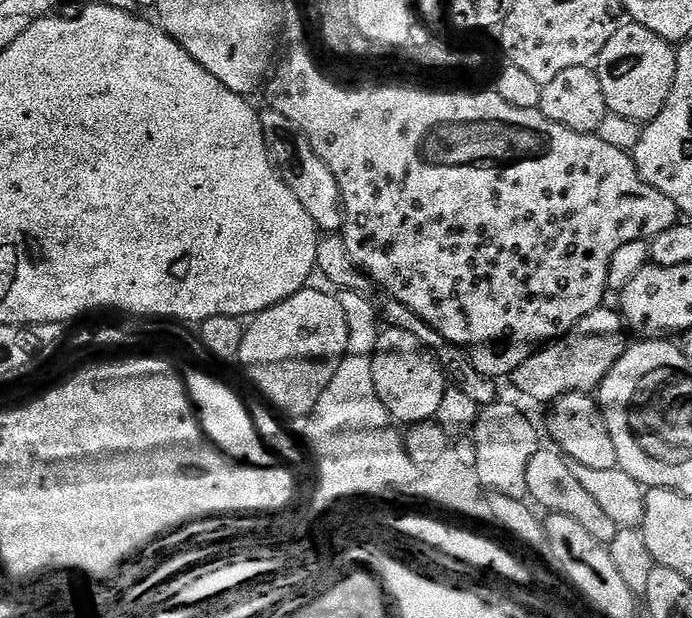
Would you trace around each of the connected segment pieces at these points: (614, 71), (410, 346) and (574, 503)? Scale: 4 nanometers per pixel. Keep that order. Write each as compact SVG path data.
M624 22L596 55L594 71L598 82L602 82L609 113L630 118L643 126L662 114L662 106L666 106L666 98L670 98L676 73L676 48L641 24Z
M385 327L377 338L373 360L374 387L393 421L401 420L404 426L432 420L438 414L446 377L440 369L440 361L424 349L422 342L401 328Z
M540 446L526 466L527 499L533 505L541 504L548 514L566 514L566 518L574 518L598 542L609 544L614 542L617 526L604 513L598 501L578 483L578 477L573 474L568 465L569 459L555 446Z

